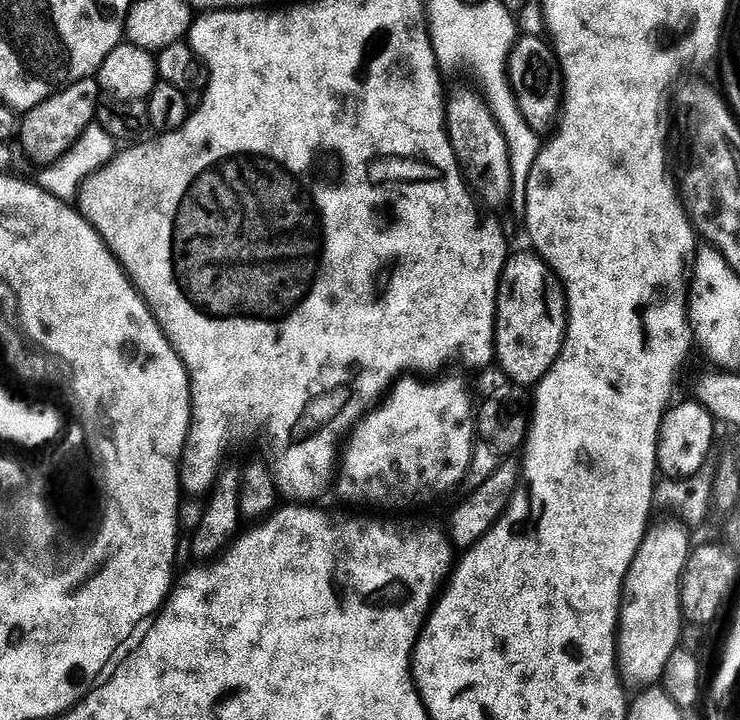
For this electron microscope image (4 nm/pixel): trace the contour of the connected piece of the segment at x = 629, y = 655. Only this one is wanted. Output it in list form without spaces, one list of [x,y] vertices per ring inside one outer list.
[[[681,523],[662,524],[658,528],[656,526],[649,527],[648,533],[644,535],[642,546],[638,550],[638,554],[634,558],[634,562],[628,571],[628,577],[624,580],[624,594],[620,605],[620,622],[618,625],[618,672],[622,677],[625,685],[633,684],[636,690],[643,690],[649,686],[656,686],[663,681],[664,671],[667,669],[667,663],[670,662],[672,655],[681,647],[680,644],[680,624],[682,625],[682,617],[680,610],[680,576],[683,574],[684,567],[687,564],[690,553],[690,545],[688,546],[688,534],[682,528]]]

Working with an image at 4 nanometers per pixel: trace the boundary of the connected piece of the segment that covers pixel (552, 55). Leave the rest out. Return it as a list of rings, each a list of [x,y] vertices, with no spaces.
[[[521,35],[508,56],[508,79],[512,81],[512,92],[530,130],[534,130],[541,138],[551,137],[557,131],[564,111],[564,74],[560,71],[560,61],[556,59],[556,53],[550,47],[549,41],[539,40],[536,36]]]

